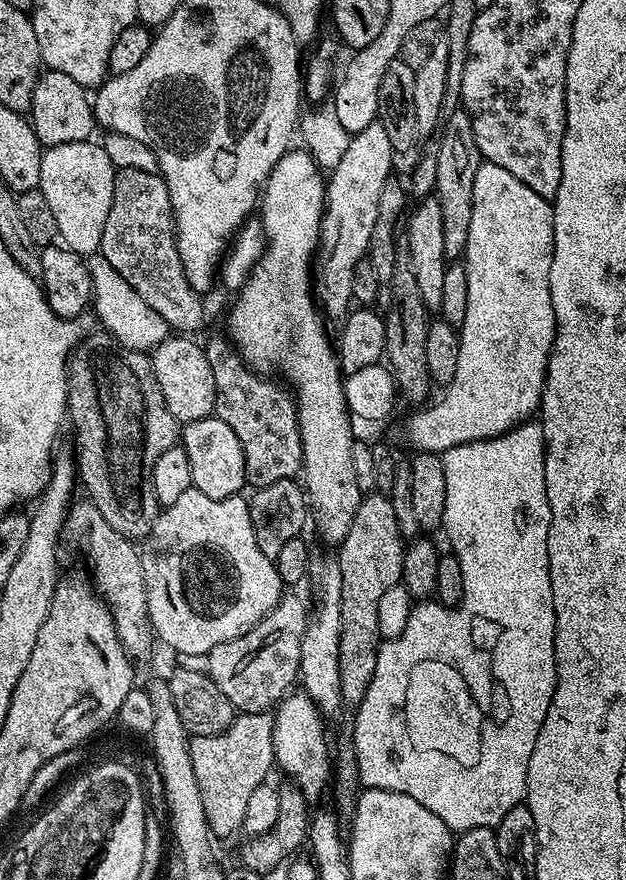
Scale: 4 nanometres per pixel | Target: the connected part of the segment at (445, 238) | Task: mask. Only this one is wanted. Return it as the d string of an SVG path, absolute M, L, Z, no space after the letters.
M457 110L448 114L442 124L443 132L444 137L440 140L440 149L435 149L434 152L437 160L434 198L438 206L442 206L442 246L445 257L449 261L456 262L463 257L466 238L470 234L474 174L478 174L482 157L478 150L478 142L474 142L474 128L467 112Z

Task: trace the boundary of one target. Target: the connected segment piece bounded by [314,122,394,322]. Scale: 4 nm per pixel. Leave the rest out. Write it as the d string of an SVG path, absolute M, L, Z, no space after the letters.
M377 122L352 136L338 166L331 169L324 189L324 217L320 223L320 247L314 261L314 295L329 321L342 322L353 303L354 266L365 259L378 216L382 186L393 175L394 153L383 124Z

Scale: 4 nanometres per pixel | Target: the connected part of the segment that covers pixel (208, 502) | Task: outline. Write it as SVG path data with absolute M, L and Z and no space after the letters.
M190 487L178 502L167 505L157 516L152 533L139 549L146 582L148 618L153 633L184 656L207 657L214 646L246 634L263 616L273 612L282 595L282 585L273 560L258 550L250 522L248 500L243 495L215 500Z

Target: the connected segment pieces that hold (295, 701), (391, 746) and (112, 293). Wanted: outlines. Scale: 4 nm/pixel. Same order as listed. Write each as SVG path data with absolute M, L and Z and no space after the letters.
M302 690L284 697L274 709L274 754L278 768L291 778L309 802L325 795L330 784L330 736L324 733L324 720L320 707Z
M525 422L516 425L509 432L489 440L470 442L454 446L442 454L446 472L446 510L442 532L452 543L451 551L462 566L462 602L445 606L439 602L420 602L413 607L406 622L406 630L398 638L384 640L378 650L378 666L374 666L374 678L361 706L354 712L355 728L353 742L360 767L360 783L364 788L390 790L398 794L410 794L414 802L422 802L426 810L438 814L442 822L454 834L471 828L495 829L497 824L525 799L528 791L528 767L530 754L534 754L534 742L538 742L538 730L550 710L550 702L556 689L556 659L554 658L554 594L550 586L548 569L548 531L552 515L550 502L546 498L546 462L544 461L544 425L539 422Z
M93 253L87 257L87 262L92 282L92 312L97 323L118 341L121 348L145 353L152 351L162 341L168 339L170 329L165 319L146 305L146 302L118 274L118 270L114 269L104 255Z

